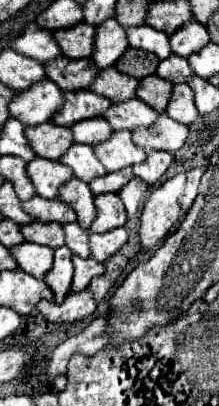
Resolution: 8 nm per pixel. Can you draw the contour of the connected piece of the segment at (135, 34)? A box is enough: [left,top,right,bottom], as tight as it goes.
[126,24,172,60]

